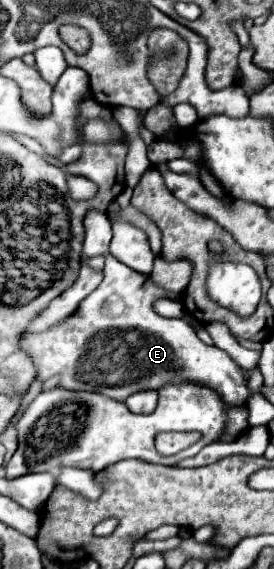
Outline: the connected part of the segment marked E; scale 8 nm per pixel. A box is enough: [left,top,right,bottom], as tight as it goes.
[21,210,249,406]

